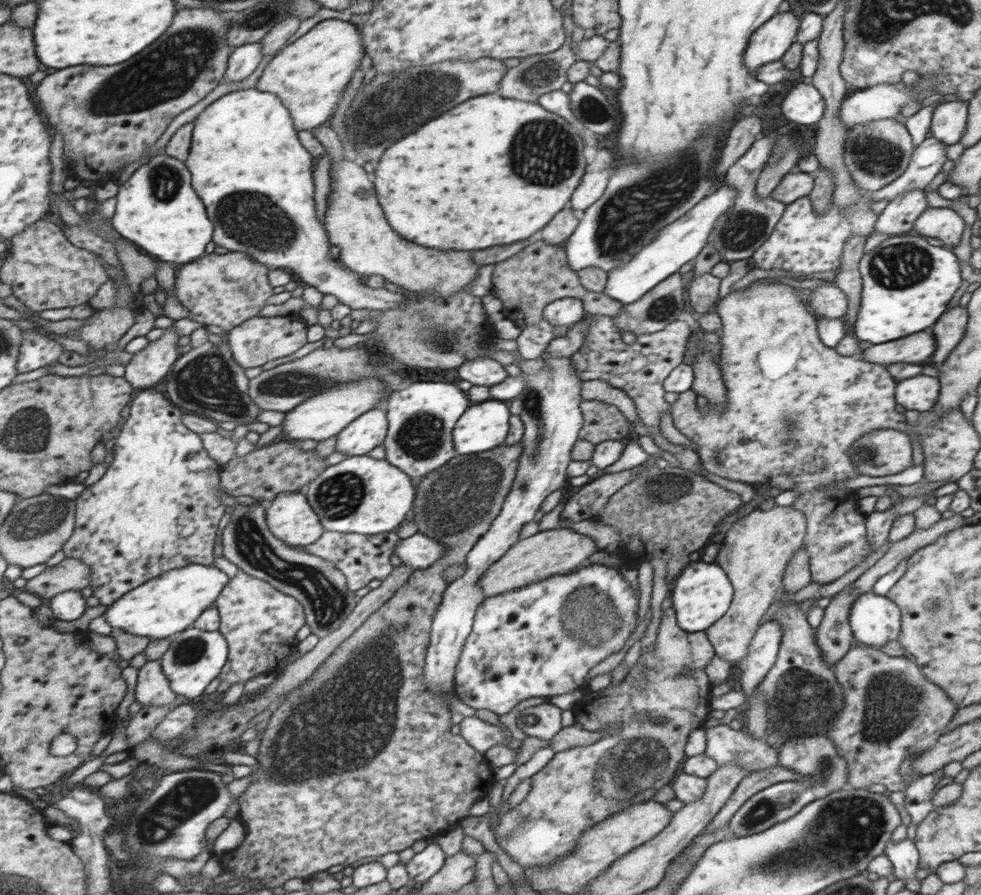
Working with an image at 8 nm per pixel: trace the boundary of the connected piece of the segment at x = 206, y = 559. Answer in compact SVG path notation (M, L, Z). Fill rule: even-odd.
M138 390L130 404L130 415L116 435L112 463L102 478L86 487L75 500L75 533L64 547L66 557L83 560L92 568L89 586L102 604L109 606L116 603L135 588L173 569L188 567L189 564L216 566L217 524L221 522L221 516L229 517L227 508L221 505L217 496L217 486L221 480L219 472L222 469L223 466L209 456L202 435L183 424L183 410L179 410L177 405L173 406L161 392ZM177 520L193 522L187 524ZM197 532L201 538L173 538L193 536Z

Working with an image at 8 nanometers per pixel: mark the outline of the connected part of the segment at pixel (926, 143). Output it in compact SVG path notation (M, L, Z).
M936 138L923 139L912 152L911 162L904 173L884 188L868 193L871 202L883 199L893 204L895 196L902 192L923 191L934 176L941 172L941 166L946 160L945 147L946 145Z

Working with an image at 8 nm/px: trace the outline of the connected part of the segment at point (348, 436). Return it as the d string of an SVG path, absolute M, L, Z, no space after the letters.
M373 408L349 423L337 436L335 451L350 456L361 456L385 438L385 410Z

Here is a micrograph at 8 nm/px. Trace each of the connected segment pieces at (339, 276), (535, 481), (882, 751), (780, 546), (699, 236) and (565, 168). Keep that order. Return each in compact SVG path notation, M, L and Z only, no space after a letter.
M256 86L252 89L244 89L232 91L223 95L221 98L206 107L198 118L194 121L194 133L192 136L192 147L186 160L189 171L193 174L193 186L197 188L197 192L201 192L201 200L205 200L205 206L209 208L209 216L213 216L213 224L217 224L217 232L213 237L213 241L229 251L244 252L250 254L256 261L267 265L271 269L279 268L292 272L295 277L301 278L307 285L314 286L323 295L332 294L339 298L341 304L349 306L349 309L371 309L371 310L387 310L387 308L395 308L406 302L406 294L402 291L391 292L381 288L369 288L363 283L363 277L351 271L345 265L340 264L339 259L331 258L331 236L328 234L327 228L321 225L317 220L317 210L315 210L315 182L313 182L313 169L316 159L304 144L301 142L300 133L296 129L289 108L281 102L280 96L271 92L263 92Z
M570 356L539 359L542 361L541 373L525 375L524 389L508 401L511 404L510 410L522 422L524 432L519 442L521 450L515 480L500 508L500 515L496 516L488 531L467 552L463 574L443 590L431 624L423 681L428 683L432 692L445 700L453 712L464 717L474 716L474 709L455 695L455 670L464 643L471 634L476 608L484 599L480 580L484 578L487 568L503 558L505 552L517 542L520 530L529 521L533 521L535 510L539 508L543 498L563 486L567 466L572 459L572 448L578 441L577 432L580 432L581 422L584 422L582 412L579 412L581 380L572 367Z
M853 647L833 666L837 682L841 684L846 695L846 703L842 710L835 712L829 723L825 736L837 749L838 755L846 762L848 773L846 787L867 789L871 784L885 786L887 793L904 791L906 785L899 774L901 762L907 758L909 762L924 750L931 748L948 730L948 723L956 714L958 707L944 689L934 685L910 657L887 656L876 647Z
M774 506L767 511L760 509L751 511L743 518L735 521L727 530L724 540L720 542L714 564L720 566L723 573L727 575L729 583L733 586L733 600L731 600L725 614L704 630L706 638L713 647L715 657L724 660L729 666L737 666L748 655L752 636L756 634L757 622L763 616L763 612L767 610L767 606L773 602L775 590L779 590L779 586L781 586L783 570L787 567L787 562L793 557L793 553L803 544L806 534L807 518L799 509L790 506Z
M721 184L717 191L709 193L709 196L705 196L679 219L667 224L665 228L660 228L656 237L636 252L629 262L620 264L613 271L608 272L603 293L626 305L643 296L645 292L649 292L658 282L665 280L666 276L677 273L681 264L693 260L705 246L713 220L717 220L723 212L732 207L736 194L737 191L733 188L727 188Z
M485 94L477 96L473 100L465 100L465 104L457 104L457 108L451 108L445 112L445 116L437 116L437 120L429 120L425 128L417 128L417 132L411 132L405 136L405 140L397 140L397 144L389 146L389 152L385 152L385 160L379 160L375 166L375 178L377 180L377 196L381 196L381 208L385 208L385 216L389 216L389 224L397 228L399 236L405 236L405 240L413 240L415 244L421 244L425 248L437 248L437 250L481 250L497 246L497 244L511 244L517 240L525 240L533 232L541 230L563 206L567 206L569 196L573 188L579 184L579 178L585 168L583 158L583 139L577 129L577 125L548 112L536 102L517 101L508 97Z

